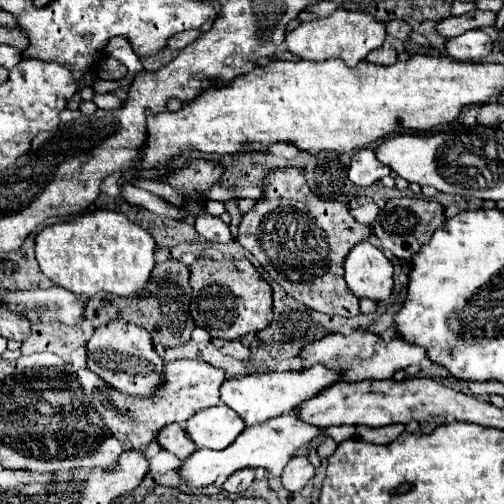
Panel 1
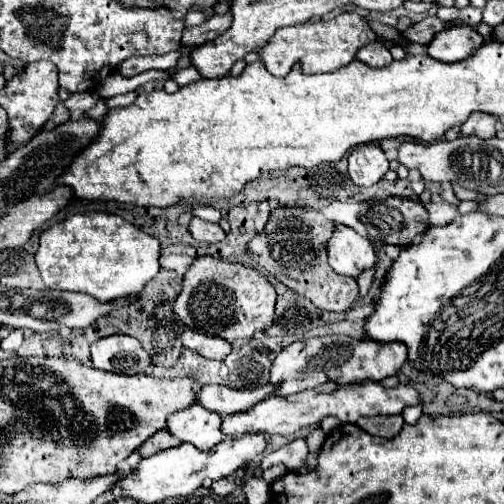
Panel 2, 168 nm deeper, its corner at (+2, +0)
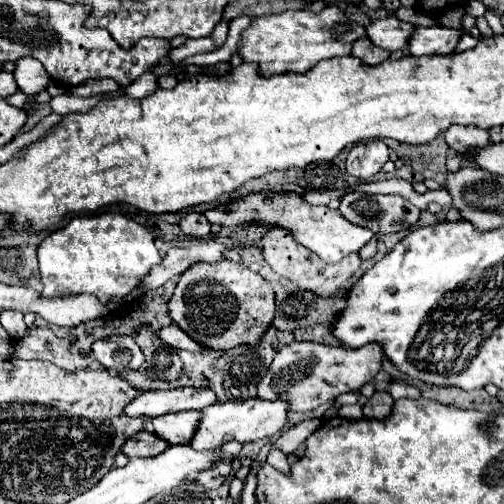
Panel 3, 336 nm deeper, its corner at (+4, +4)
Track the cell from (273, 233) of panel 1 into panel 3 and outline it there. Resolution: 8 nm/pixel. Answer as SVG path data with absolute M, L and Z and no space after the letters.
M280 226L268 228L268 230L262 234L260 242L262 242L264 260L268 262L268 266L270 266L276 274L288 278L288 280L294 282L296 286L300 286L300 288L304 288L304 290L310 290L310 292L314 292L316 296L322 296L322 298L334 296L334 294L352 278L352 274L354 274L354 272L358 270L358 266L360 266L358 254L356 254L356 256L346 256L340 264L334 264L334 266L324 264L314 252L310 252L310 250L304 248L300 242L296 242L294 234L292 234L288 228L280 228Z

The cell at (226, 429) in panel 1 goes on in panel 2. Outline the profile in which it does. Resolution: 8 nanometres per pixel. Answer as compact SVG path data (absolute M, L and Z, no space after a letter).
M190 406L186 410L174 412L168 418L166 430L174 434L180 442L194 444L198 450L210 450L224 436L220 432L220 416L202 406Z

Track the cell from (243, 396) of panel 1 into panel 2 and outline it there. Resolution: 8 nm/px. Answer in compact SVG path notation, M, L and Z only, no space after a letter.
M264 384L254 390L232 390L228 386L202 386L196 396L196 404L204 406L210 412L226 416L252 408L256 402L270 396L272 392L274 392L272 384Z

